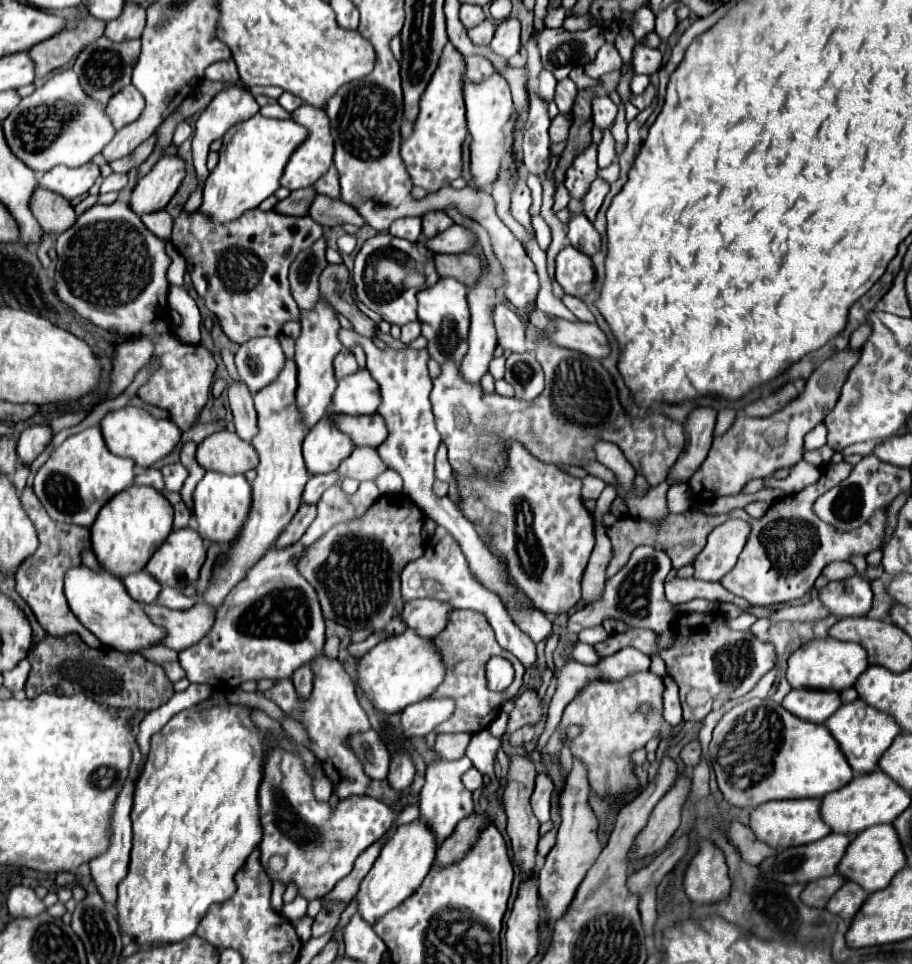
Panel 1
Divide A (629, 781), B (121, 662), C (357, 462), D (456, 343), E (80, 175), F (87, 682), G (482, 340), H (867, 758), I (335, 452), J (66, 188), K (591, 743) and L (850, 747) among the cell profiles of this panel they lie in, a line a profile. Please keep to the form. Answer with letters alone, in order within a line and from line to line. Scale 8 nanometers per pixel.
A K
B F
C
D
E J
G
H L
I

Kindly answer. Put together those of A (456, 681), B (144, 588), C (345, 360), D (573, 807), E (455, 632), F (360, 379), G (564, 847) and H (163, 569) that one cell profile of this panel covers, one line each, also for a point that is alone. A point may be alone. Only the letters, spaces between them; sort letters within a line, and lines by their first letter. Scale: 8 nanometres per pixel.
A E
B
C
D G
F
H

